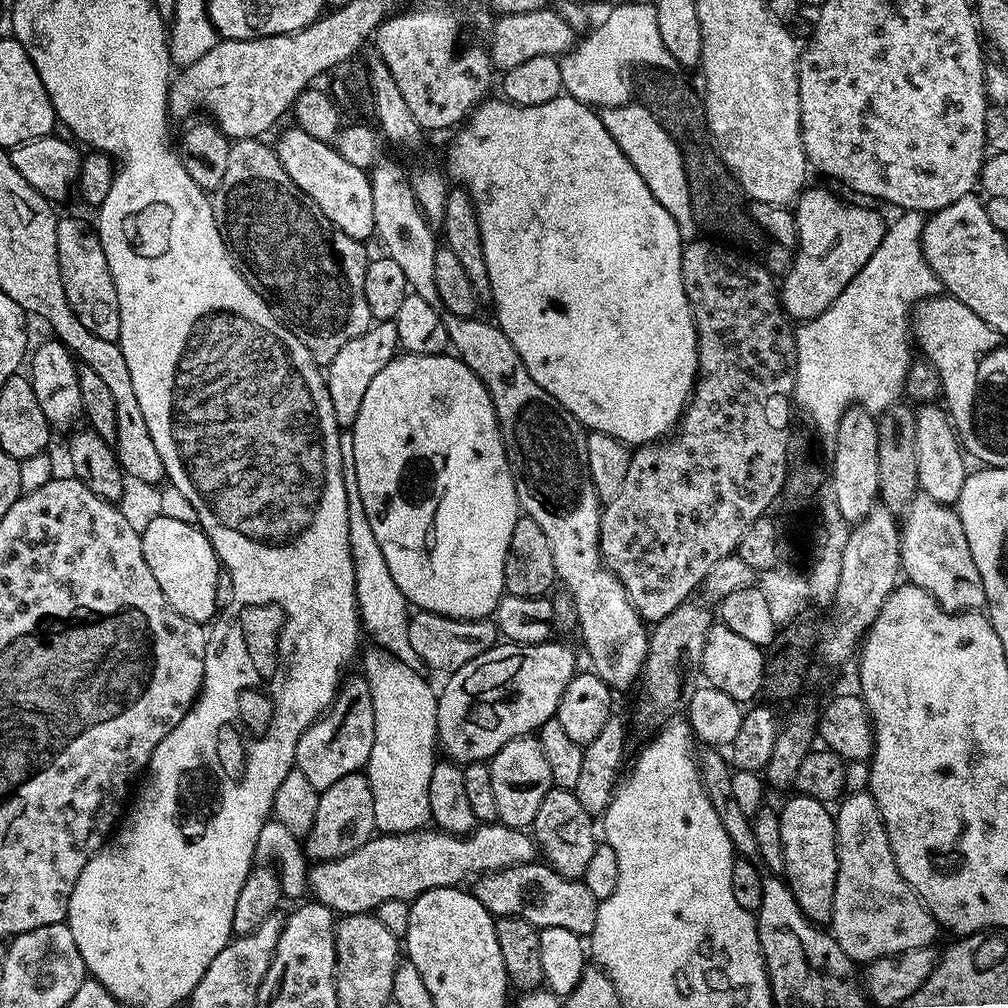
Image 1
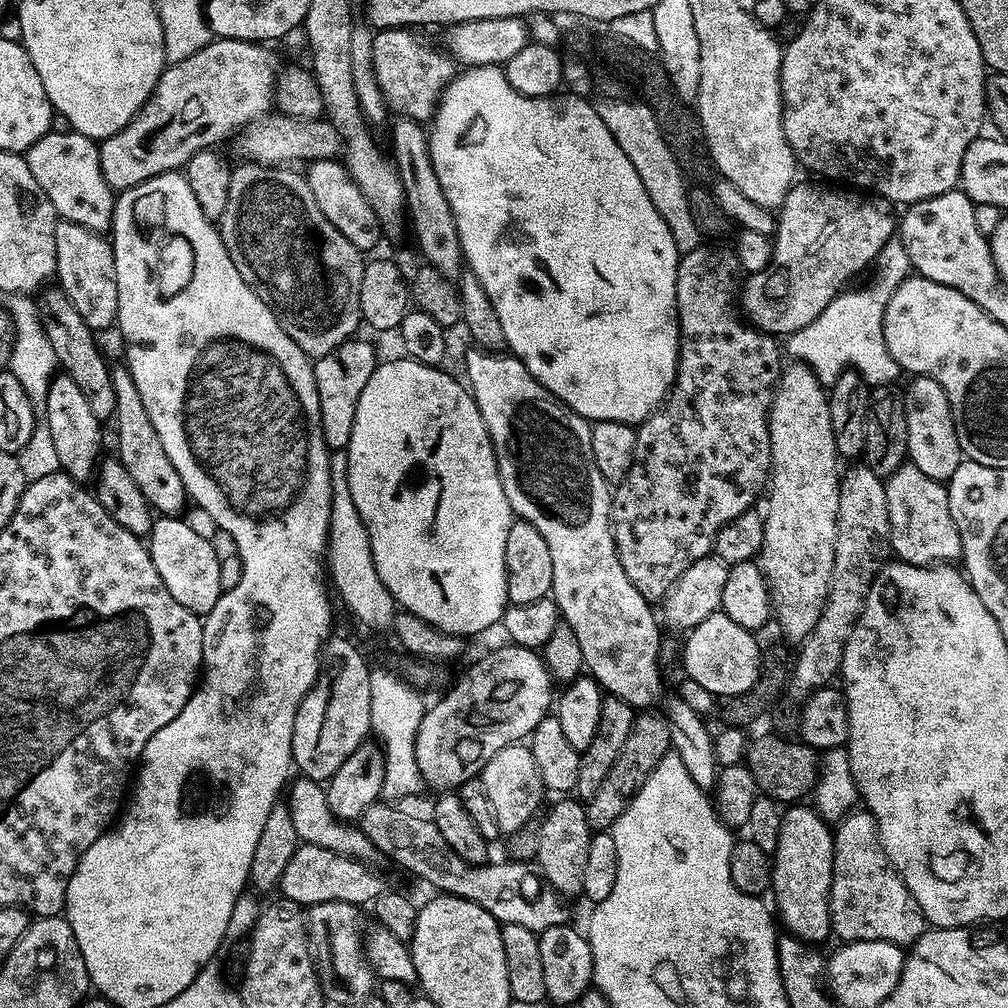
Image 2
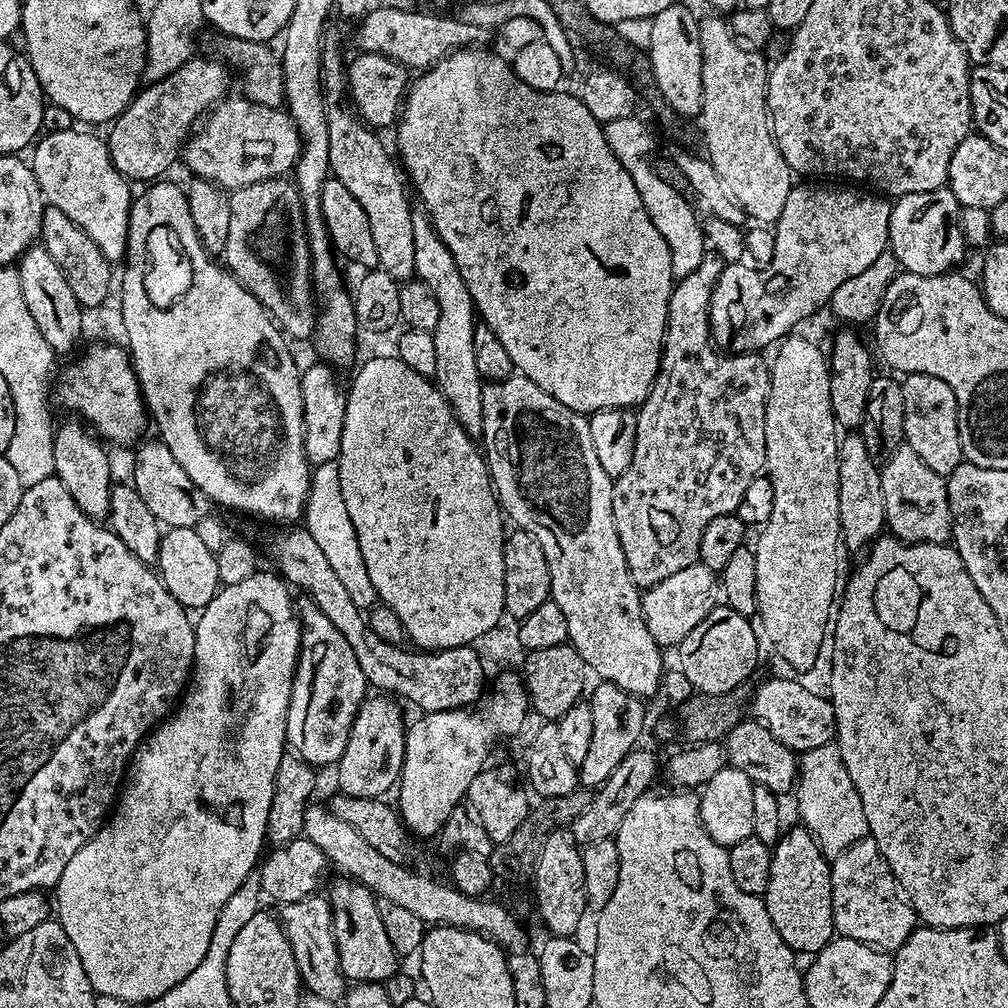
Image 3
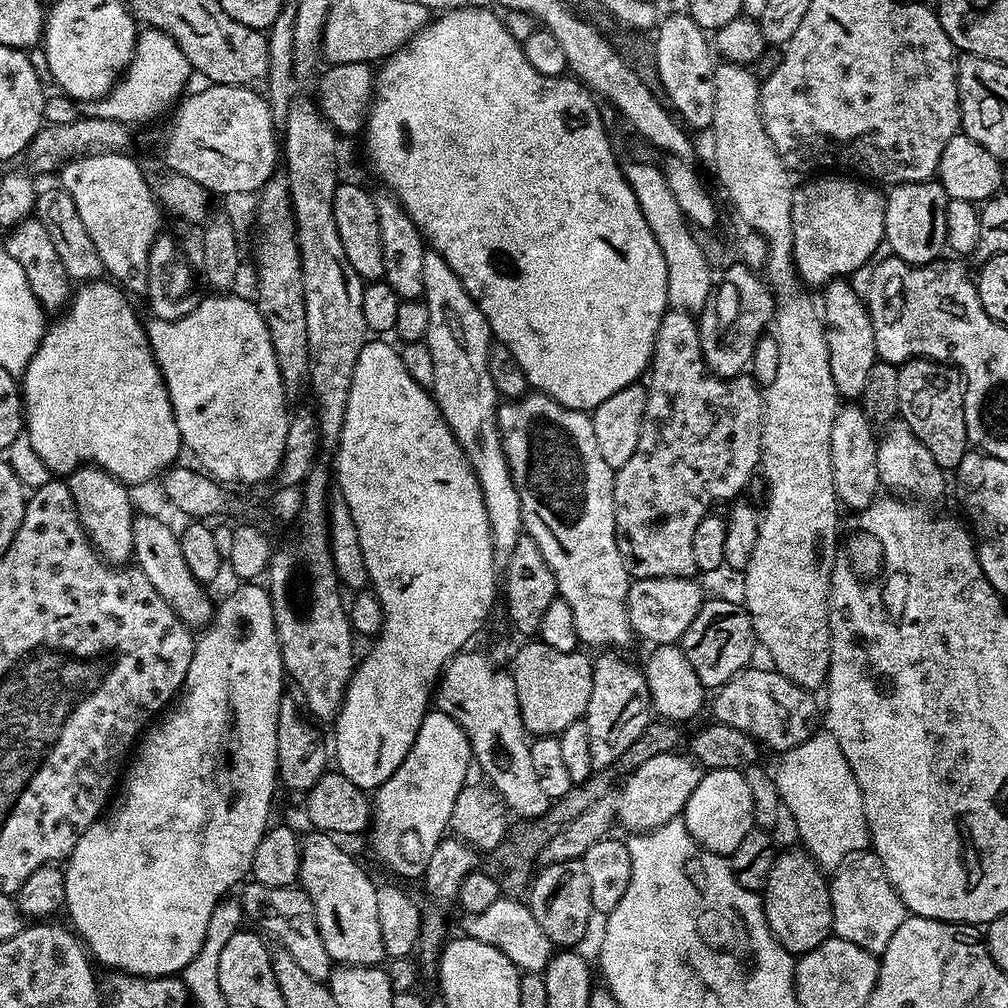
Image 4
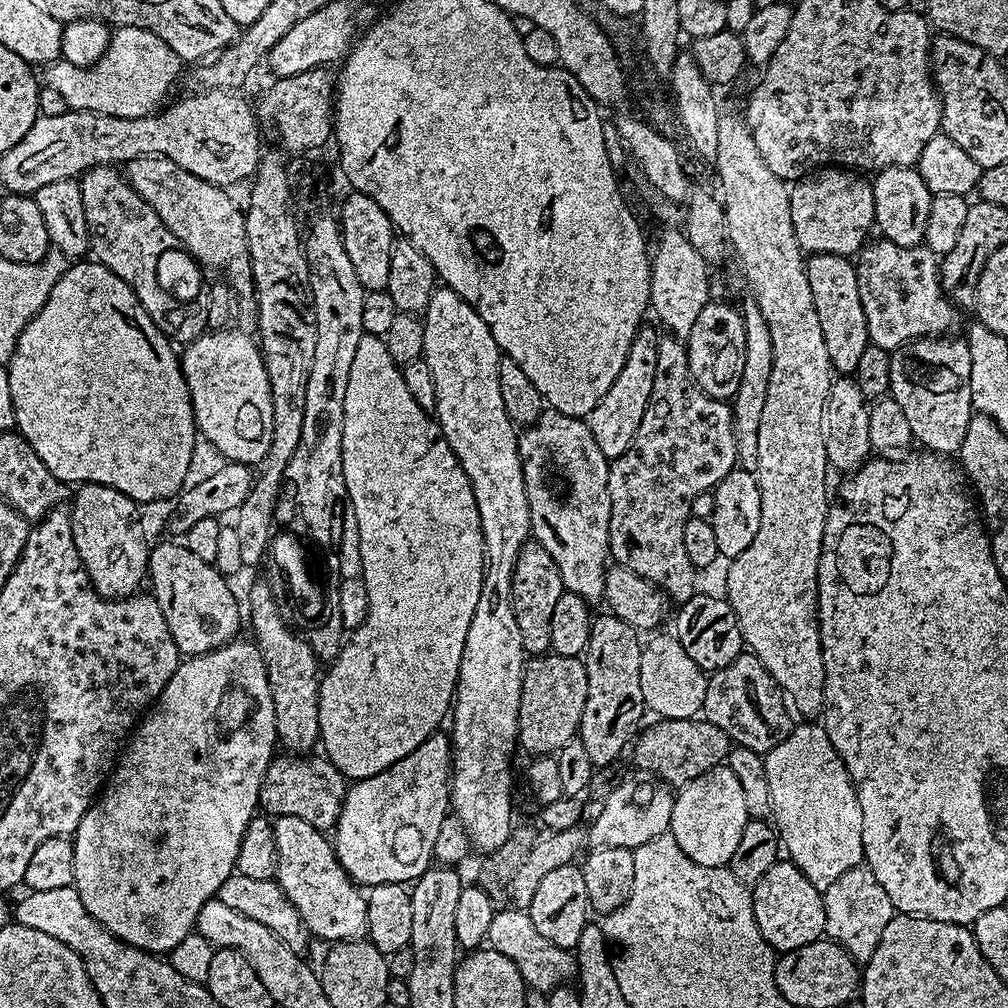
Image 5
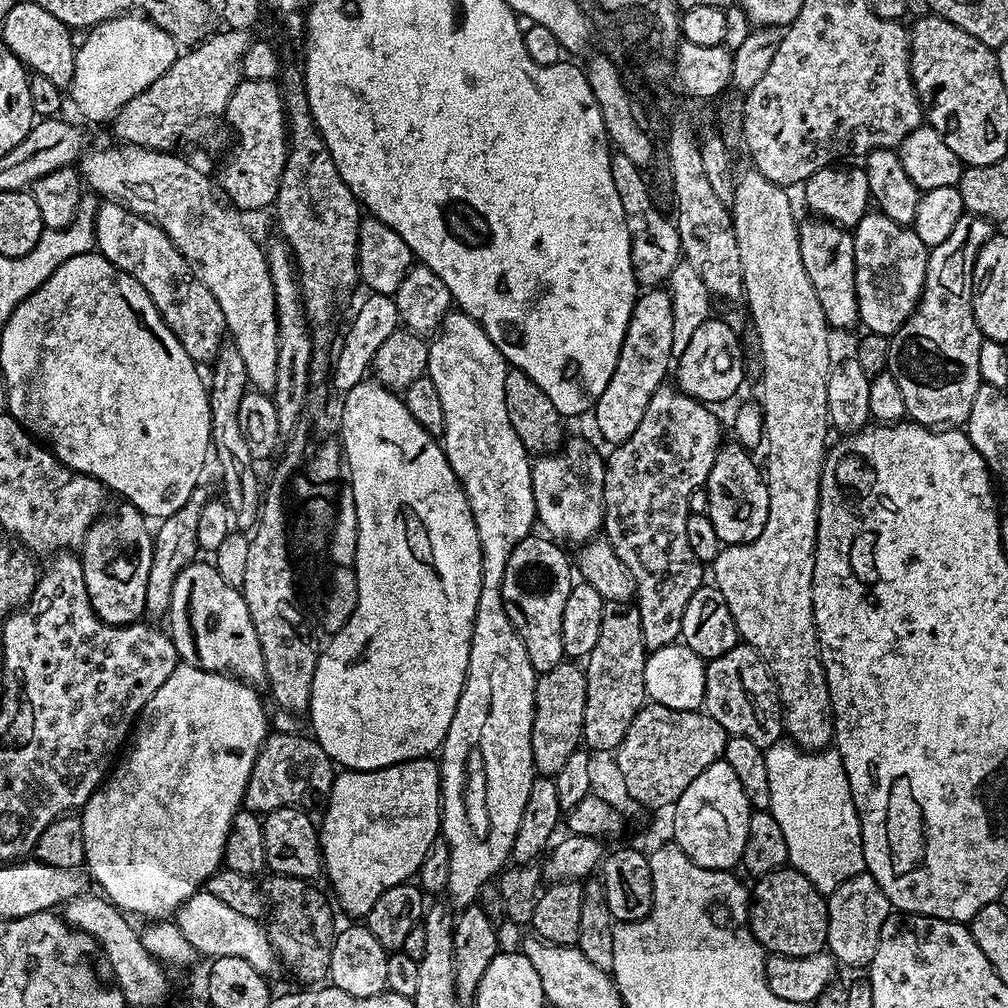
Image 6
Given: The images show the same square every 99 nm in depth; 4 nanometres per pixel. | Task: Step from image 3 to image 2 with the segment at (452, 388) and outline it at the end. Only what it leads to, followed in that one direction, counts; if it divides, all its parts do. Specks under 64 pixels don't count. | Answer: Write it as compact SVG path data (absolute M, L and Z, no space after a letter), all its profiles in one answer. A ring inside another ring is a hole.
M419 120L395 121L392 128L391 159L395 163L401 184L404 187L406 212L410 217L410 230L416 234L416 244L425 256L427 267L438 270L449 278L459 277L465 267L462 246L458 232L454 226L454 214L450 210L450 202L446 202L446 194L442 194L442 185L438 182L438 174L434 174L434 162L430 162L428 134L425 125Z

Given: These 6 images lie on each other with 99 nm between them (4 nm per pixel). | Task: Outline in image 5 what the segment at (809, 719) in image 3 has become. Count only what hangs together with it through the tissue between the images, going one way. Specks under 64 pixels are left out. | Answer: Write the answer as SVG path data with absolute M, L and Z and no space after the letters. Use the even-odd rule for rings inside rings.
M738 655L729 665L711 673L707 681L703 719L725 732L733 745L766 754L774 750L778 742L790 738L794 727L793 709L784 689L768 673L766 666L762 666L758 657Z

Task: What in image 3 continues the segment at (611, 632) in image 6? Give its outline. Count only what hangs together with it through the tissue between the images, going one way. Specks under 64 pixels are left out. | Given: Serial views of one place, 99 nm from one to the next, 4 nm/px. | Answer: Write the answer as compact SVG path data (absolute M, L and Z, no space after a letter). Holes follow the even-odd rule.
M600 682L597 685L590 697L594 720L593 738L586 758L578 767L579 787L585 790L595 790L604 784L606 778L614 774L614 766L618 766L618 762L622 762L622 758L626 758L626 754L630 754L641 743L640 735L644 732L645 701L613 684Z

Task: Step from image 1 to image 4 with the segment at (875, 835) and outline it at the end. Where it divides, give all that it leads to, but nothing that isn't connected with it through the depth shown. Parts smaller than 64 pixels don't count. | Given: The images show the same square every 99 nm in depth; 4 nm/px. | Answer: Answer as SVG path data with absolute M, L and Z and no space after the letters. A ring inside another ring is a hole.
M869 850L846 858L846 862L831 873L828 893L832 903L832 932L867 952L884 952L890 938L894 938L894 930L902 926L906 909L900 895L888 881L876 853Z

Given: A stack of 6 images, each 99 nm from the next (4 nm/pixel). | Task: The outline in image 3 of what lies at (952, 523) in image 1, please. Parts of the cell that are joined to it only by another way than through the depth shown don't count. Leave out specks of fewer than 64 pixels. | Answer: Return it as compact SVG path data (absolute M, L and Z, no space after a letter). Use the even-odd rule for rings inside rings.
M907 442L890 454L890 458L880 468L880 485L882 486L882 498L884 499L884 519L886 528L896 539L905 544L942 544L951 537L952 515L950 514L950 502L948 501L948 481L945 477L934 474L918 454Z

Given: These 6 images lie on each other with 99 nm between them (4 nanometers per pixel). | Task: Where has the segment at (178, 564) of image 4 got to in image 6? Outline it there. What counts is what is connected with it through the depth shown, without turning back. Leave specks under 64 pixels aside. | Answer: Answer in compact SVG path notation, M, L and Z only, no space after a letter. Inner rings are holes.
M193 562L174 578L174 586L170 594L170 606L166 613L166 631L176 647L176 655L181 661L204 672L231 673L245 684L260 686L265 683L264 663L262 662L262 646L258 646L258 634L254 631L254 622L250 622L250 610L246 610L246 602L241 589L230 586L222 574L218 574L215 563L200 564Z

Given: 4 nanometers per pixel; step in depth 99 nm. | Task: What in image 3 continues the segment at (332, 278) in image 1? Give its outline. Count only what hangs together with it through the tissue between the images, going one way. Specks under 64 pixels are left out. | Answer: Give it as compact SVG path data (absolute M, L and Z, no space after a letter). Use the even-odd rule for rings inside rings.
M275 178L242 186L229 195L230 232L222 255L232 277L241 284L278 325L285 337L293 341L304 340L316 331L318 315L318 293L312 283L312 259L308 249L308 231L304 225L304 207L300 192L288 178Z

